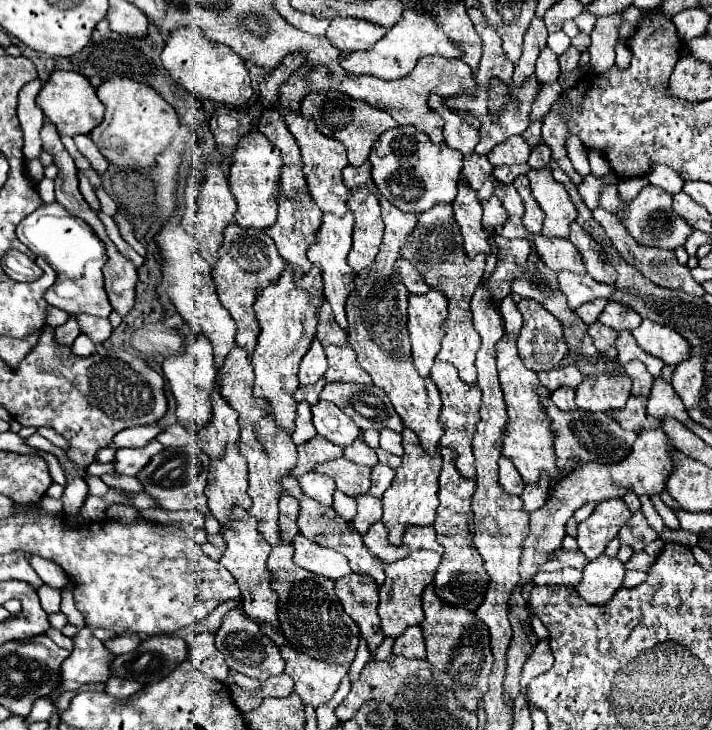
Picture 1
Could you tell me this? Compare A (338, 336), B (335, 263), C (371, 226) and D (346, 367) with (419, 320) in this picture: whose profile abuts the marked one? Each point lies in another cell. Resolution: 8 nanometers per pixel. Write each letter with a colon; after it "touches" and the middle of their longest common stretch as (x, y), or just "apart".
A: apart
B: apart
C: apart
D: apart

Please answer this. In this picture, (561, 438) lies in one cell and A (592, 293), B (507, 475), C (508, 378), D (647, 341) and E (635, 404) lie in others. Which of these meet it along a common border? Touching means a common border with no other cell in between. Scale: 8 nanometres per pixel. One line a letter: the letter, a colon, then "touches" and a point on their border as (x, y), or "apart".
A: apart
B: apart
C: touches (552, 434)
D: apart
E: touches (620, 425)

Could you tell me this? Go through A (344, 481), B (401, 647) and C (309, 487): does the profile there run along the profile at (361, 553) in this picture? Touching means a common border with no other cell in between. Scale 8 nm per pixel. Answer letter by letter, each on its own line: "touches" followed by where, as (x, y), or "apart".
A: apart
B: apart
C: touches (311, 496)

